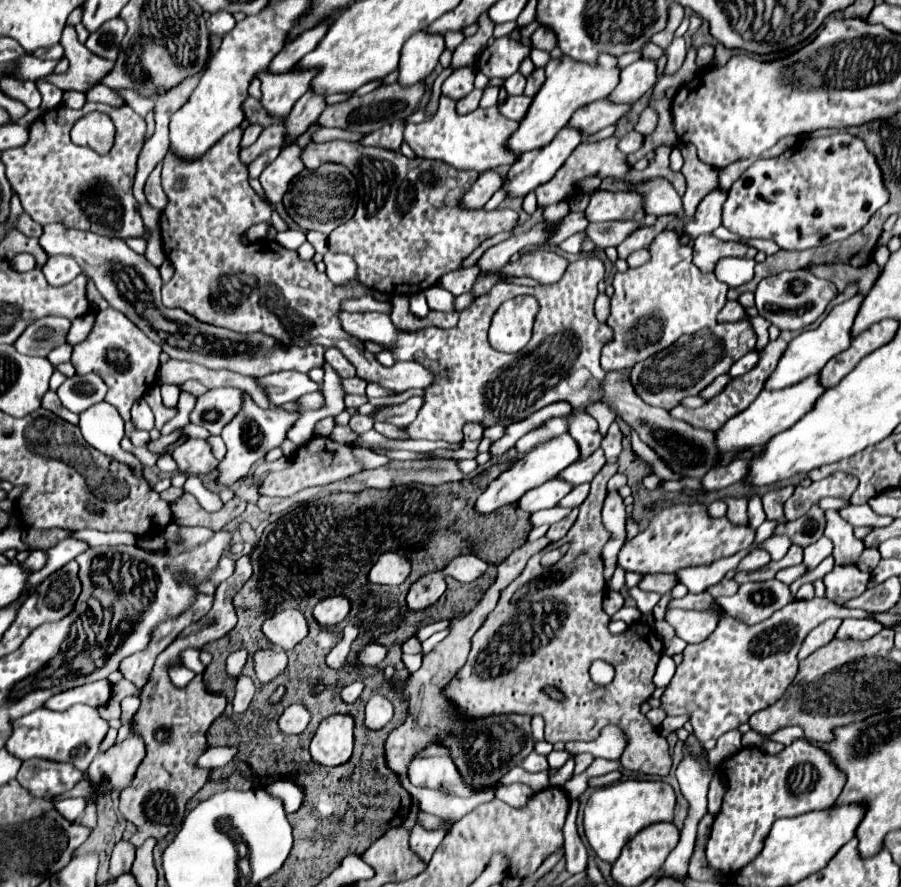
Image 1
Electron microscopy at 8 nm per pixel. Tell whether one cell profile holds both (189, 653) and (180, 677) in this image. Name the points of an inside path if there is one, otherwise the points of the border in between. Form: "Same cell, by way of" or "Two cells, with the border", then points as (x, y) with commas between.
Two cells, with the border (180, 662), (183, 663), (184, 666), (187, 666), (190, 670), (193, 670), (196, 674)

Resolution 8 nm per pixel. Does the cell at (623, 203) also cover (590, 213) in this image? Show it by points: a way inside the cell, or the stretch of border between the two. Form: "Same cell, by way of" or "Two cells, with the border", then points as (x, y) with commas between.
Same cell, by way of (615, 211)

